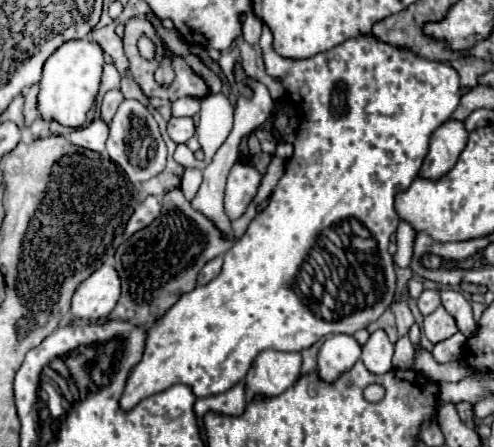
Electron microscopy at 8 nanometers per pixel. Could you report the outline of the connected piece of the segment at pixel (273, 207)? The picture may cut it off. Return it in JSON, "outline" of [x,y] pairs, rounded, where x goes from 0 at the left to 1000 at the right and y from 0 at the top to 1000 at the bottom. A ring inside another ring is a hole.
{"outline":[[[534,54],[534,63],[530,63],[530,85],[526,85],[526,107],[530,107],[530,130],[534,130],[534,148],[538,148],[538,166],[547,166],[551,174],[559,174],[571,192],[575,192],[575,201],[579,201],[579,210],[583,210],[583,219],[587,224],[595,224],[595,228],[603,228],[607,233],[607,242],[611,242],[611,268],[607,268],[607,282],[603,282],[603,291],[599,291],[599,313],[595,313],[595,345],[591,345],[591,353],[583,358],[583,367],[579,367],[579,385],[575,385],[575,394],[563,403],[563,412],[559,412],[559,421],[551,425],[551,434],[547,434],[547,452],[543,452],[543,461],[530,470],[530,474],[522,474],[518,479],[518,488],[506,497],[506,506],[502,506],[502,515],[494,519],[494,528],[453,568],[453,591],[449,591],[449,609],[441,613],[441,622],[433,622],[425,635],[417,635],[417,640],[397,640],[389,653],[381,653],[377,662],[368,662],[368,671],[360,671],[360,680],[352,680],[352,689],[344,689],[344,698],[336,698],[336,707],[328,707],[308,734],[300,734],[300,752],[296,752],[296,783],[291,783],[291,796],[287,796],[287,805],[283,805],[283,814],[267,828],[267,837],[263,837],[263,846],[259,846],[259,855],[255,855],[255,868],[251,868],[251,881],[247,881],[247,895],[243,895],[243,908],[251,913],[251,917],[263,917],[263,913],[271,913],[287,890],[296,890],[296,886],[304,886],[304,881],[316,881],[316,877],[328,877],[328,872],[336,872],[336,868],[344,868],[344,864],[352,864],[352,859],[381,859],[381,864],[389,864],[389,872],[393,872],[393,881],[401,886],[401,890],[409,890],[409,886],[429,886],[429,881],[449,881],[449,877],[457,877],[457,872],[466,872],[470,864],[478,864],[482,855],[490,855],[494,850],[494,841],[498,841],[498,832],[506,828],[506,819],[510,819],[510,810],[514,810],[514,801],[526,792],[526,787],[534,787],[534,783],[547,783],[547,779],[555,779],[555,783],[567,783],[567,787],[611,787],[611,783],[619,783],[619,779],[628,779],[632,770],[640,770],[644,761],[652,761],[656,752],[664,752],[664,747],[717,747],[721,738],[733,738],[733,734],[741,734],[745,725],[753,725],[753,720],[761,720],[773,702],[777,702],[777,694],[781,689],[789,689],[789,680],[798,676],[798,658],[802,658],[802,613],[798,613],[798,586],[794,586],[794,573],[785,568],[785,546],[789,546],[789,528],[802,519],[802,506],[806,506],[806,479],[798,474],[798,438],[802,438],[802,430],[810,430],[814,421],[826,421],[830,416],[830,407],[846,394],[846,385],[850,385],[850,371],[854,371],[854,358],[858,358],[858,349],[866,345],[866,313],[870,313],[870,300],[891,282],[891,277],[899,277],[911,260],[915,260],[915,251],[923,246],[923,237],[927,237],[927,228],[931,228],[931,170],[927,170],[927,161],[915,152],[915,148],[907,148],[903,139],[879,139],[879,134],[866,134],[866,130],[858,130],[858,125],[846,125],[842,116],[834,116],[830,107],[802,107],[802,103],[794,103],[794,98],[781,98],[781,94],[773,94],[773,89],[765,89],[757,76],[729,76],[725,85],[709,85],[709,89],[700,89],[700,94],[692,94],[692,98],[684,98],[684,103],[676,103],[676,107],[668,107],[668,112],[660,112],[660,116],[644,116],[644,121],[636,121],[636,125],[628,125],[628,130],[611,130],[611,134],[595,134],[595,130],[575,130],[575,125],[567,125],[567,121],[559,121],[555,116],[555,107],[551,107],[551,85],[547,85],[547,67],[538,63],[538,54]],[[704,488],[721,488],[729,501],[737,501],[745,515],[749,515],[749,523],[753,523],[753,532],[761,537],[761,568],[725,568],[725,559],[717,559],[713,550],[696,550],[696,541],[680,528],[680,523],[672,523],[672,506],[680,506],[680,501],[688,501],[692,492],[704,492]]]}

